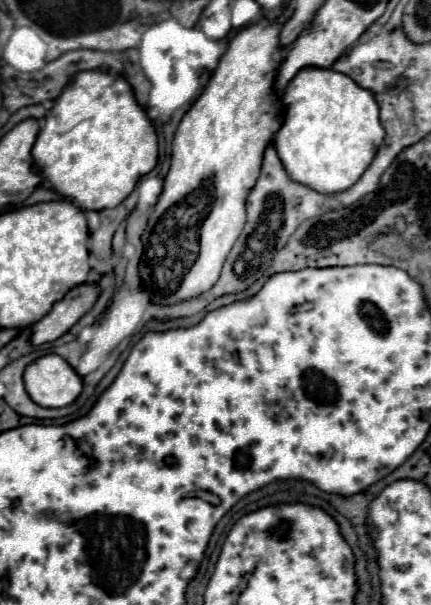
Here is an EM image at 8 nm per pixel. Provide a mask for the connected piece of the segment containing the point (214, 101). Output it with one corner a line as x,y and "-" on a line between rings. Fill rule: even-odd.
284,12
276,20
264,18
254,26
242,28
232,38
204,92
186,112
174,134
172,164
164,178
164,190
148,220
148,224
152,224
150,238
146,238
146,230
142,234
144,254
138,272
142,288
150,292
152,304
170,306
208,292
218,282
222,266
244,228
246,196
260,174
264,150
282,124
282,104
272,92
276,64
280,64
280,56
284,56
284,52
276,48
276,24
280,24
280,20
284,20

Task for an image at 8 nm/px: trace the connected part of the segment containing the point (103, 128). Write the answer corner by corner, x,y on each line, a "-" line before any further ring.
90,70
78,72
60,92
44,118
44,126
32,148
34,170
64,198
70,198
80,210
102,210
118,206
136,186
138,178
148,174
158,162
158,138
144,108
136,104
132,88
124,76

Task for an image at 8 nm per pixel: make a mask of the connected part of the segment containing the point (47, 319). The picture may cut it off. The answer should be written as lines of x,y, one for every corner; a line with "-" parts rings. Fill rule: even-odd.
82,284
72,288
60,302
52,306
52,310
42,320
32,324
30,344
38,346
66,334
94,306
96,298
98,298
96,284

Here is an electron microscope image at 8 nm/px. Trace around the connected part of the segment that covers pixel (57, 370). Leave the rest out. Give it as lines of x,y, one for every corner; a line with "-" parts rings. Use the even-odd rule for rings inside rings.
46,354
24,372
28,396
44,408
64,408
82,392
82,378
58,354

